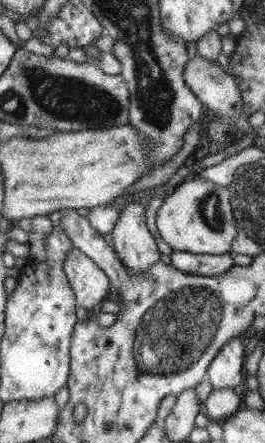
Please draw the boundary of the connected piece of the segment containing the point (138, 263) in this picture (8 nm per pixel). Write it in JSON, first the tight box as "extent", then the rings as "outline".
{"extent":[112,197,160,273],"outline":[[[150,197],[126,204],[112,230],[114,251],[132,273],[146,271],[160,261],[155,237],[148,229],[145,211]]]}

